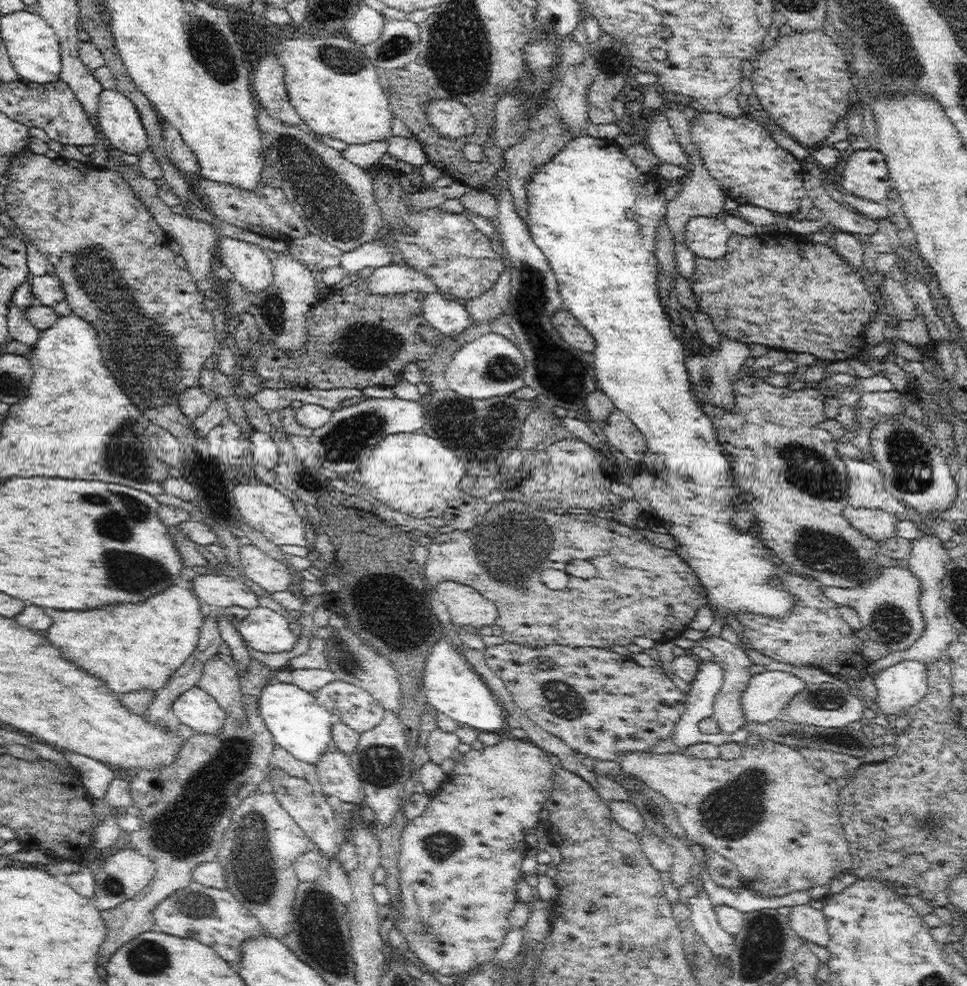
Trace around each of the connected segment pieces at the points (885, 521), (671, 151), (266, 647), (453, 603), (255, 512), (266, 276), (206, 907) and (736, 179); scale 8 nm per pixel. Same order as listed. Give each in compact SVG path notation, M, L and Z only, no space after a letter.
M850 503L842 510L842 514L850 521L851 526L880 543L897 535L897 525L901 518L880 508L855 508Z
M656 111L648 127L648 147L663 163L675 164L686 170L691 169L689 155L676 140L669 118Z
M259 605L249 609L238 631L247 645L262 654L287 652L297 643L286 615Z
M456 581L438 583L435 596L448 608L454 626L466 625L481 629L483 626L492 626L498 618L494 602L465 584Z
M237 482L232 491L234 502L239 508L242 522L260 531L270 542L278 546L307 546L305 524L296 513L294 503L276 488L265 483L242 484Z
M221 237L217 244L216 254L219 256L219 264L223 264L232 272L234 280L242 285L247 293L262 292L273 280L272 257L267 254L265 249L256 244L230 237Z
M202 884L200 892L192 892L190 888L174 892L172 896L158 904L153 919L155 929L171 936L198 940L235 967L240 964L243 943L267 934L259 920L252 916L230 890L210 888Z
M699 113L691 125L690 136L702 155L704 167L720 183L721 190L728 197L739 204L748 203L774 212L796 213L800 208L800 199L806 196L803 162L772 140L756 119L750 119L746 114L730 118L716 113Z

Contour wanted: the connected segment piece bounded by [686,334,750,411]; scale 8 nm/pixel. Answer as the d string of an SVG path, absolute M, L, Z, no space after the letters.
M720 336L720 346L712 350L710 354L688 356L686 367L690 373L690 383L692 383L695 396L702 404L710 404L728 411L734 411L737 401L734 394L734 382L737 374L744 368L744 361L750 356L749 345L737 340L730 340L730 337Z

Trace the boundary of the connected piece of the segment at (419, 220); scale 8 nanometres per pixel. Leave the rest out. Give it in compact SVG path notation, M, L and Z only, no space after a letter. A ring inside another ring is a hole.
M387 167L374 178L376 203L380 206L385 224L389 224L389 232L394 235L394 246L401 252L403 262L426 273L440 293L447 297L458 297L470 300L480 296L486 289L494 286L494 281L505 269L498 253L492 251L490 239L472 223L466 212L451 213L439 208L430 208L424 212L409 210L410 198L404 198L403 188L399 180L401 173ZM410 227L411 232L399 232L399 228Z

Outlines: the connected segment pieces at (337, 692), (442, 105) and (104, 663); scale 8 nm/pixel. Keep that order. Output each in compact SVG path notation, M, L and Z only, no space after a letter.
M330 682L316 690L314 695L318 704L359 735L376 728L385 712L385 708L364 689L349 682Z
M458 99L428 100L424 105L426 119L440 135L457 139L475 131L475 118Z
M176 582L148 598L144 604L118 604L114 608L90 612L52 612L52 626L46 630L46 638L54 648L60 648L64 660L104 680L112 692L120 694L149 690L155 693L166 686L178 668L194 652L204 622L200 604L201 601L193 595L190 587Z

